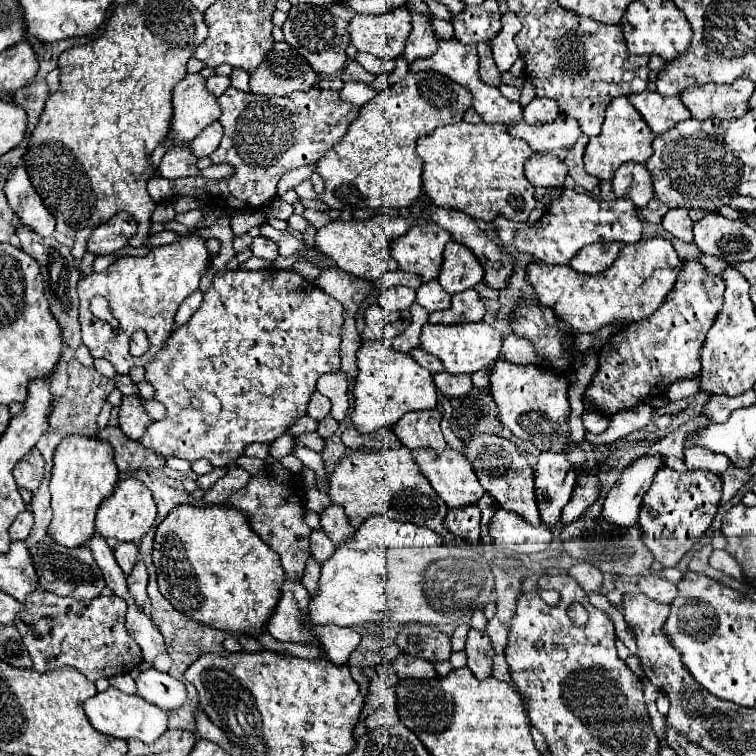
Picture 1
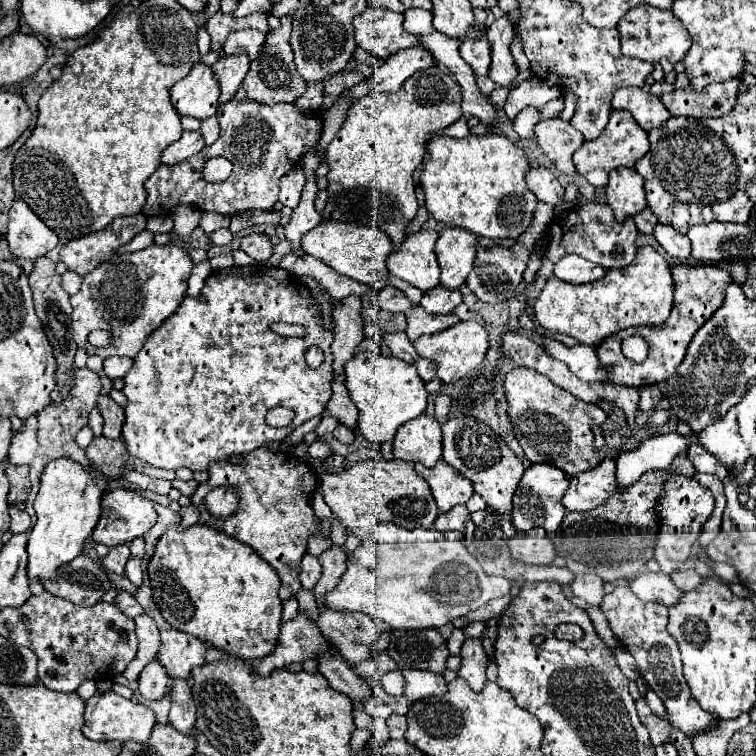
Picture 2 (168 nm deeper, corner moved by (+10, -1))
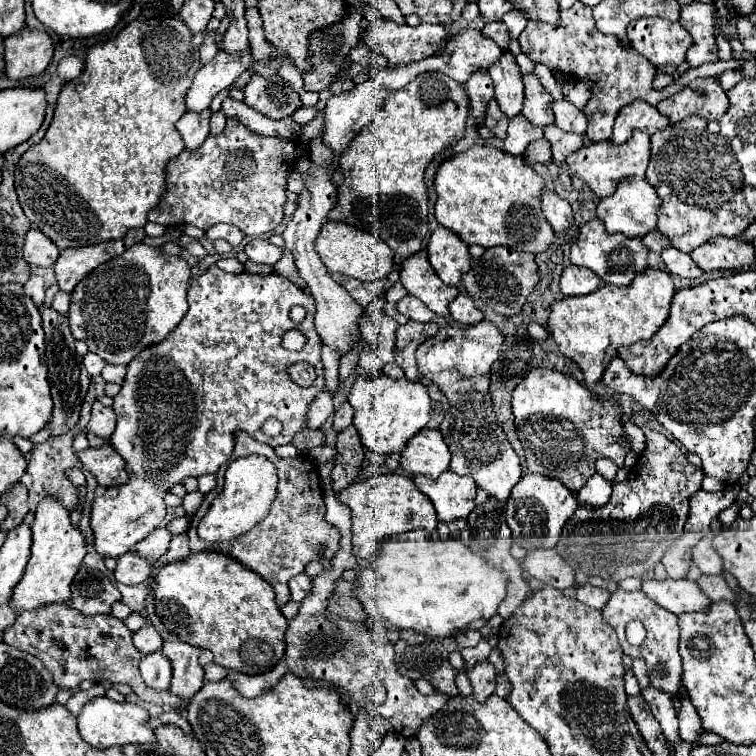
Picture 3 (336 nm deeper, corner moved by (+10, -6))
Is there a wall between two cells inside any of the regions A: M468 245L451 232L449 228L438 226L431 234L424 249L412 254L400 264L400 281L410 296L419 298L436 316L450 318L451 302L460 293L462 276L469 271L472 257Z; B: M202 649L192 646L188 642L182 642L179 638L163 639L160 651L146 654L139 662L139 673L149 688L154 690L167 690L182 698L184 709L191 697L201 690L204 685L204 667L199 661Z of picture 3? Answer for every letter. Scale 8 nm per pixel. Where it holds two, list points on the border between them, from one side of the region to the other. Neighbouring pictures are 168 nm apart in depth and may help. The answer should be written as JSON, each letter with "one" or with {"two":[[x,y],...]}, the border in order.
{"A":{"two":[[424,248],[425,256],[436,275],[446,285],[460,288]]},"B":{"two":[[159,651],[170,661],[172,667],[169,682],[170,688]]}}

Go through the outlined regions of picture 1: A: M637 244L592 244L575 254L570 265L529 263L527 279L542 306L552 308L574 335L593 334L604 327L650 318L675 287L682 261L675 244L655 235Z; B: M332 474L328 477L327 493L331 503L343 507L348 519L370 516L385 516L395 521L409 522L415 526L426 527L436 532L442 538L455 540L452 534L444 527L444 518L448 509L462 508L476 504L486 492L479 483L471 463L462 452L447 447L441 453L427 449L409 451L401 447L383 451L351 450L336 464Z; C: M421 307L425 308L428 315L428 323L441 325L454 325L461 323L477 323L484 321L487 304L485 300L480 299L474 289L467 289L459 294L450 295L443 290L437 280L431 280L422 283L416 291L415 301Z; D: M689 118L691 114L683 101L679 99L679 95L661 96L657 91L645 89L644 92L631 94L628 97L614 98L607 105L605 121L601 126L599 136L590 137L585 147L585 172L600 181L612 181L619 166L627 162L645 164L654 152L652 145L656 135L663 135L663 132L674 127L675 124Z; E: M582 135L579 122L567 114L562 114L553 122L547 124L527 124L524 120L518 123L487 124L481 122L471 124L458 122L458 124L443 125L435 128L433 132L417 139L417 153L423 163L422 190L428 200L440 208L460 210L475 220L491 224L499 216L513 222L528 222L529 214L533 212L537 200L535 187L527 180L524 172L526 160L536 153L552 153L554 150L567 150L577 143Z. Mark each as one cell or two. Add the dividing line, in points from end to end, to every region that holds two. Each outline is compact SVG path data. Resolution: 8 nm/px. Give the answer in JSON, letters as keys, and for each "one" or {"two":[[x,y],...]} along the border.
{"A":{"two":[[622,245],[614,262],[598,273],[581,273],[571,268],[570,265]]},"B":{"two":[[412,451],[418,469],[448,508]]},"C":{"two":[[452,295],[451,303],[447,309],[436,310],[430,313]]},"D":{"two":[[628,97],[627,99],[634,109],[656,134]]},"E":{"two":[[504,124],[505,128],[513,136],[522,138],[536,152]]}}

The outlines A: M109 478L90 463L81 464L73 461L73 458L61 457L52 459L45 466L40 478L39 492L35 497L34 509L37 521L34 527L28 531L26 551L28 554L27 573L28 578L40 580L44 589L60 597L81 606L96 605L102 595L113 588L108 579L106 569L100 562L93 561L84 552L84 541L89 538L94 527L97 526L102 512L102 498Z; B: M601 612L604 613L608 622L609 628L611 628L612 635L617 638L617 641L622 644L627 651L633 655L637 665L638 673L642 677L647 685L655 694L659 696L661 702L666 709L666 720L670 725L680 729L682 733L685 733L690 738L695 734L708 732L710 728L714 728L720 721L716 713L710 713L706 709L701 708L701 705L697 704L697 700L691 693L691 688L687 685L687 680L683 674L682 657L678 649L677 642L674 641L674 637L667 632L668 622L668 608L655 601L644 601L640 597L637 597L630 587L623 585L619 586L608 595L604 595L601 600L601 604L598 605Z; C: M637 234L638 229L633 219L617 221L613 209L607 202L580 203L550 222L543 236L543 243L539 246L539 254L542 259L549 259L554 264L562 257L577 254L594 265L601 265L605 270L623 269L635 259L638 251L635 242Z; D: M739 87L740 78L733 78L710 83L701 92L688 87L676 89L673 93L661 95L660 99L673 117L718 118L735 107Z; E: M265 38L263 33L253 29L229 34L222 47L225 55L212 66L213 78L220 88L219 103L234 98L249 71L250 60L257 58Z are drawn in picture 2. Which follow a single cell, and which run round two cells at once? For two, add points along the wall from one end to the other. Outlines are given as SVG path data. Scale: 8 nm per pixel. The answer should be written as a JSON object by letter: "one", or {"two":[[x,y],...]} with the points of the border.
{"A":{"two":[[83,552],[69,562],[61,564],[55,570],[52,579],[40,580]]},"B":"one","C":"one","D":"one","E":{"two":[[225,55],[244,53],[249,60]]}}

